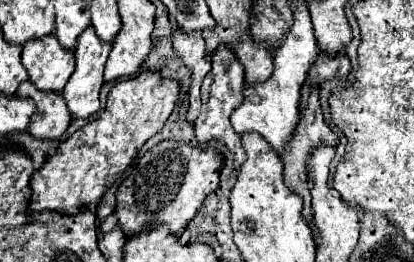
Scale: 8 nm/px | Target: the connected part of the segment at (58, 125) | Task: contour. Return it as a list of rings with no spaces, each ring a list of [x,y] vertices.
[[[26,81],[16,91],[22,99],[32,99],[36,103],[34,123],[30,127],[30,135],[34,139],[48,139],[56,141],[70,125],[70,115],[66,111],[66,103],[62,103],[60,95],[46,95],[44,91],[36,91],[36,87]]]

